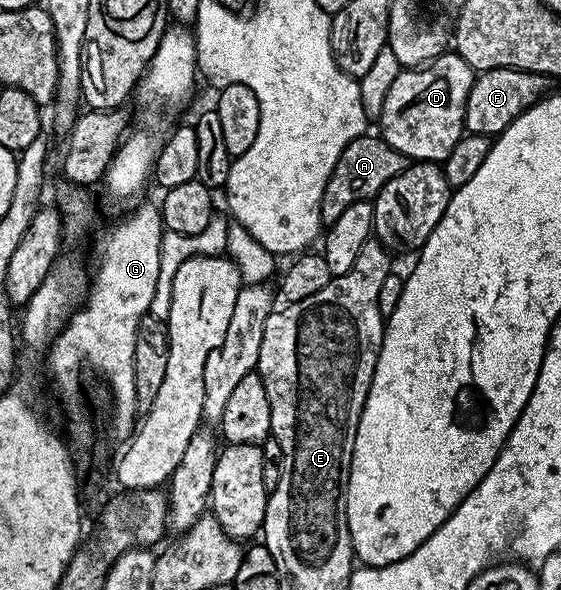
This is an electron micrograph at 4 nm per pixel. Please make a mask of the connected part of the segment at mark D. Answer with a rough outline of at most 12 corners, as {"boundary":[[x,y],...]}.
{"boundary":[[452,50],[402,70],[379,135],[443,162],[466,135],[472,68]]}

